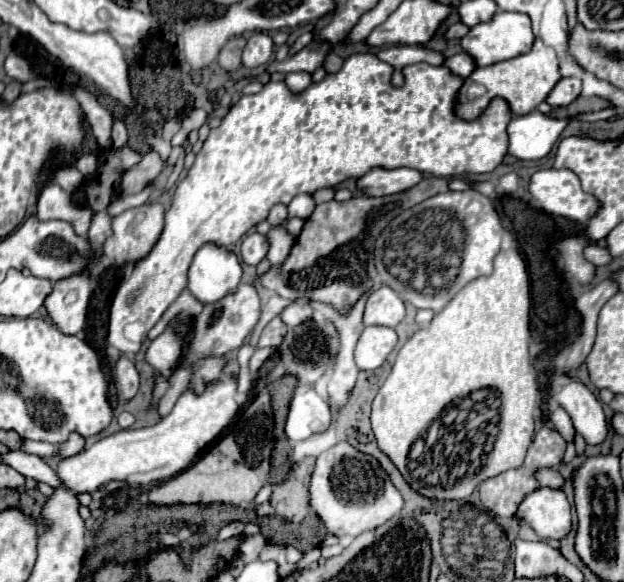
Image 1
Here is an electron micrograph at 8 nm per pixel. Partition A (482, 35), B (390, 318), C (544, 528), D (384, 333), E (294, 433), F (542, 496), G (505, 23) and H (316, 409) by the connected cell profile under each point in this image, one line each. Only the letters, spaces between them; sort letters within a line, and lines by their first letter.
A G
B
C F
D
E H

